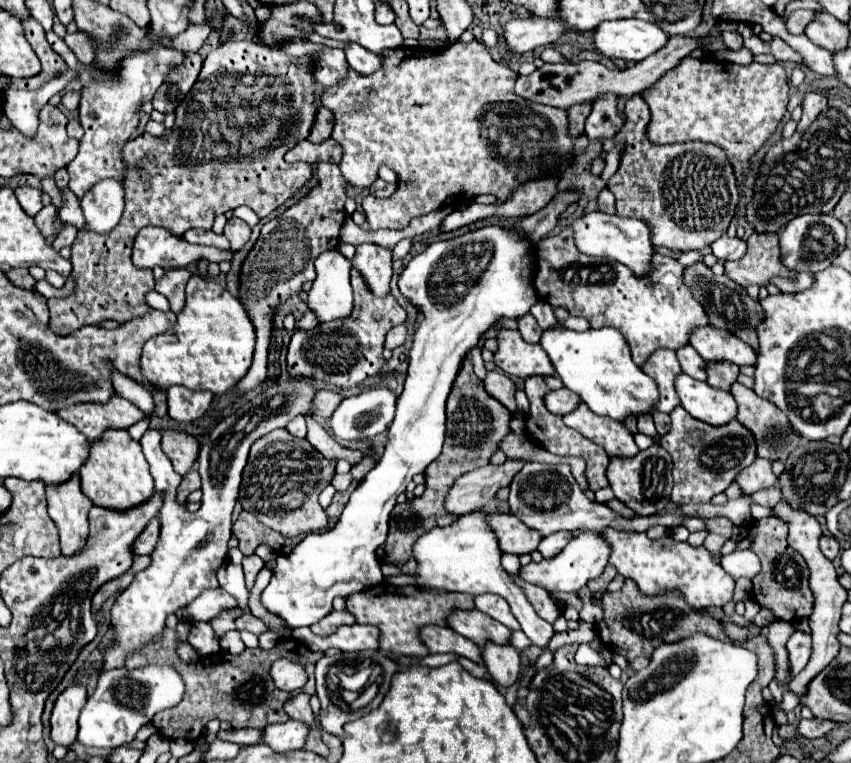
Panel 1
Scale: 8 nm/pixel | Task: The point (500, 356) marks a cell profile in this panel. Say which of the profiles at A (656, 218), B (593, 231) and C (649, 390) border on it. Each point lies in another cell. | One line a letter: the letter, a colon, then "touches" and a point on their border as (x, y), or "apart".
A: apart
B: apart
C: touches (548, 357)

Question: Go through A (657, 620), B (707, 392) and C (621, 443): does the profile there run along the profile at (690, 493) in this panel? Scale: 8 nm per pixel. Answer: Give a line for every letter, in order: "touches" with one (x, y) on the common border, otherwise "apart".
A: apart
B: touches (702, 420)
C: apart

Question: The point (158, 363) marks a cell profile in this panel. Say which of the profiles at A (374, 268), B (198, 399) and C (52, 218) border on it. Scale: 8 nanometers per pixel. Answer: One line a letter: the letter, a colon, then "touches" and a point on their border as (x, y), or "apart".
A: apart
B: touches (192, 389)
C: apart

